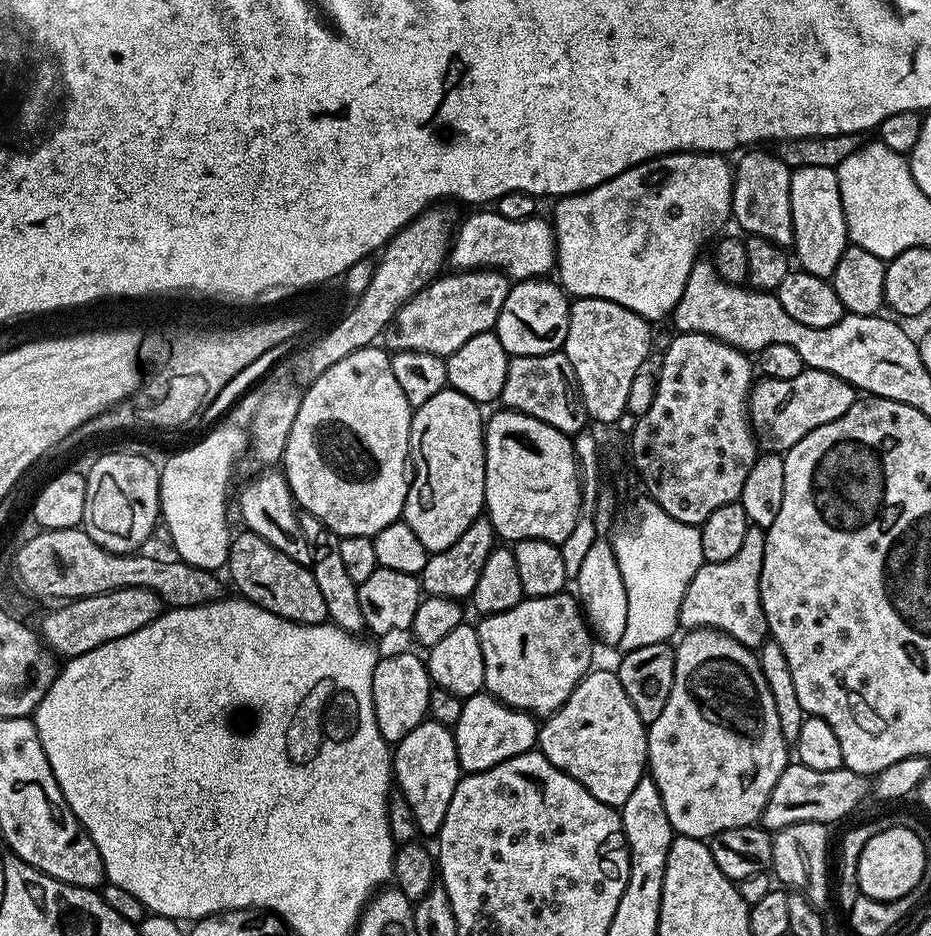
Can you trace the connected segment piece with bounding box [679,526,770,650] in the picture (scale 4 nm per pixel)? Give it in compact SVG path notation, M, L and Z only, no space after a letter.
M750 526L746 530L746 539L742 541L734 558L702 565L682 598L679 622L681 629L717 628L747 648L759 650L764 645L770 636L760 597L760 575L766 554L765 535L765 529Z

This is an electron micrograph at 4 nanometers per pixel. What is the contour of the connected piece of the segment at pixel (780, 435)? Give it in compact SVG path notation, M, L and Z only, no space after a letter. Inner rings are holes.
M805 368L794 378L757 379L748 396L748 418L759 447L772 454L783 454L802 442L810 430L842 418L857 399L857 389L842 378L817 368Z

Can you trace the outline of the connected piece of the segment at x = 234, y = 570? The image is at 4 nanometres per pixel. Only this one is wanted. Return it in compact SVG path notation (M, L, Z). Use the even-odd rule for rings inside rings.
M247 530L241 531L241 533L240 537L237 535L231 541L226 565L226 572L232 575L232 580L236 583L235 591L245 600L254 602L287 620L293 620L299 624L325 623L328 620L326 602L322 598L322 590L318 590L318 582L314 578L311 567L294 562L294 558L286 558L286 554L282 554L282 550L274 550L274 546L270 546L270 542L258 538L258 534Z

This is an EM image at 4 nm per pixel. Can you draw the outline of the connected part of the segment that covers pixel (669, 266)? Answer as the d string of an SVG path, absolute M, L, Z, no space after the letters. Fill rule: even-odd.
M671 152L668 156L656 156L652 160L642 162L633 168L625 168L622 174L602 182L588 192L576 192L573 196L562 196L555 201L556 209L550 215L552 231L556 234L556 266L555 271L560 272L558 283L569 297L593 296L610 302L618 302L618 306L626 306L626 310L634 310L643 320L657 322L663 318L671 317L676 303L682 298L682 290L686 286L686 278L690 270L698 263L700 251L721 231L724 223L729 223L732 211L732 174L731 163L727 164L723 155L715 152Z

